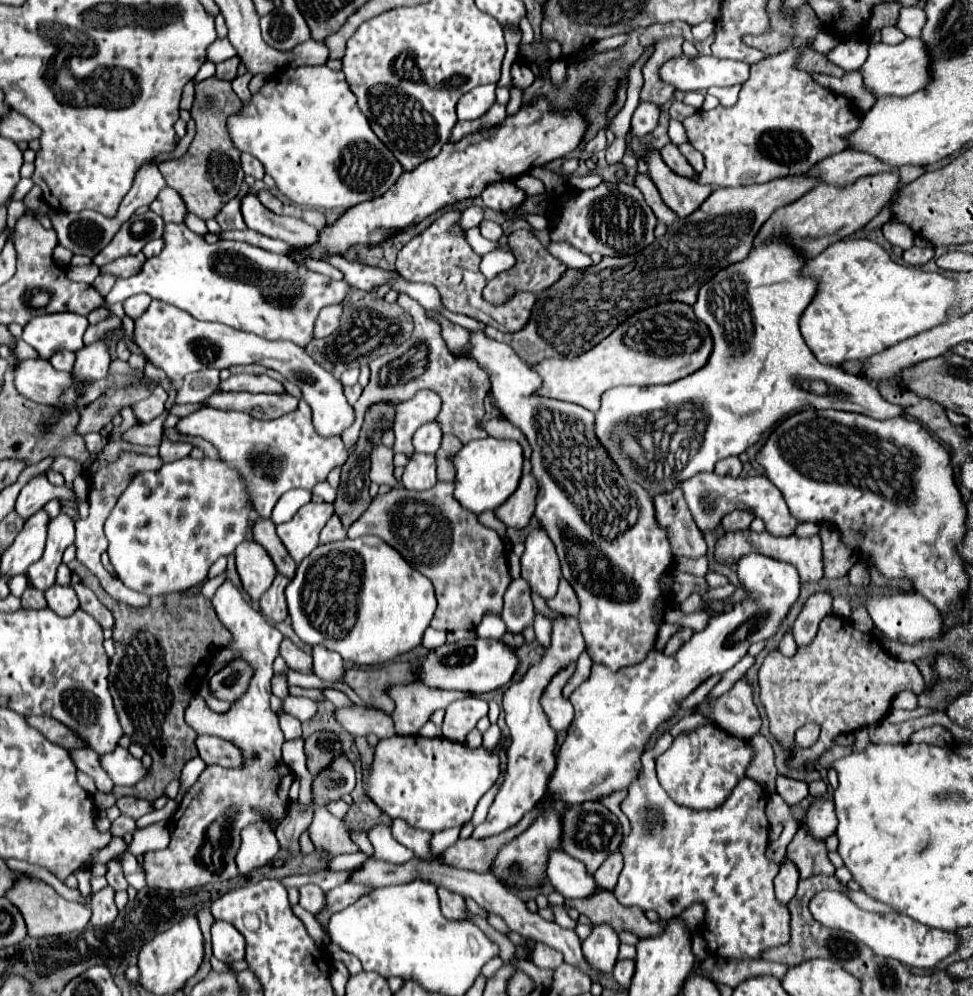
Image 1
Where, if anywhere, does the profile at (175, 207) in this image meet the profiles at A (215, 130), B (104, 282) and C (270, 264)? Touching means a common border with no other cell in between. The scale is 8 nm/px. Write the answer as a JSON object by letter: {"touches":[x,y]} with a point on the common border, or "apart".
{"A":{"touches":[179,195]},"B":"apart","C":{"touches":[174,222]}}

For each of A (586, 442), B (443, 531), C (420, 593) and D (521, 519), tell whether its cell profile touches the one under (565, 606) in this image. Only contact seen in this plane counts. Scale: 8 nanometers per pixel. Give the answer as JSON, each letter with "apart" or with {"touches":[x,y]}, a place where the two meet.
{"A":{"touches":[575,594]},"B":"apart","C":"apart","D":"apart"}

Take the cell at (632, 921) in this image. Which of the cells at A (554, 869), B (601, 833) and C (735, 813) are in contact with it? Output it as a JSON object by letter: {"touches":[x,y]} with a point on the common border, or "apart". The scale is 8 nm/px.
{"A":{"touches":[584,898]},"B":"apart","C":{"touches":[625,905]}}

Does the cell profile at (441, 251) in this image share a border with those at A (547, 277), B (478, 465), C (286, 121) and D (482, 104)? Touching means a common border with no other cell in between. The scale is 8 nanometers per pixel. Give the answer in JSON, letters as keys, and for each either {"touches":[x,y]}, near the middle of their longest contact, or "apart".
{"A":{"touches":[506,298]},"B":"apart","C":"apart","D":"apart"}

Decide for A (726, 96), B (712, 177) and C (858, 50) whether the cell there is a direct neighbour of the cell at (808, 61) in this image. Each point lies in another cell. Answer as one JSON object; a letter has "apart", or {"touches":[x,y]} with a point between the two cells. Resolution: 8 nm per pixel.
{"A":"apart","B":{"touches":[801,68]},"C":{"touches":[834,63]}}

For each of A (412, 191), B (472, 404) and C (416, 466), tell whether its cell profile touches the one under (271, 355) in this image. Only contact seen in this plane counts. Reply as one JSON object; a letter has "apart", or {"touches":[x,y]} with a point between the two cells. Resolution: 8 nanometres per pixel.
{"A":"apart","B":{"touches":[352,424]},"C":"apart"}

